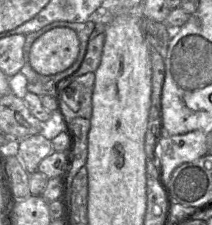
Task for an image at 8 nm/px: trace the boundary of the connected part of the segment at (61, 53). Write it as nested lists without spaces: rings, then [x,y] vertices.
[[[54,28],[32,45],[30,63],[38,73],[36,81],[46,82],[48,76],[59,74],[70,68],[80,52],[80,41],[76,31],[70,28]]]

